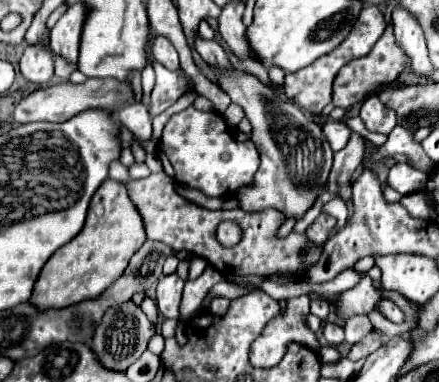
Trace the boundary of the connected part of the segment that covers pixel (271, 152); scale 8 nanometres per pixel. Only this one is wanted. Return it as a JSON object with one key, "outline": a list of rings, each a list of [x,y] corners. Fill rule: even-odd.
{"outline":[[[241,70],[221,76],[221,88],[231,96],[235,104],[243,108],[249,122],[253,122],[251,140],[261,154],[261,166],[255,174],[255,182],[249,188],[237,190],[237,198],[243,210],[265,210],[277,208],[285,216],[301,218],[323,192],[327,184],[333,150],[315,122],[311,122],[303,110],[289,100],[281,100],[269,86],[261,84],[255,76]],[[253,118],[253,120],[251,120]]]}

